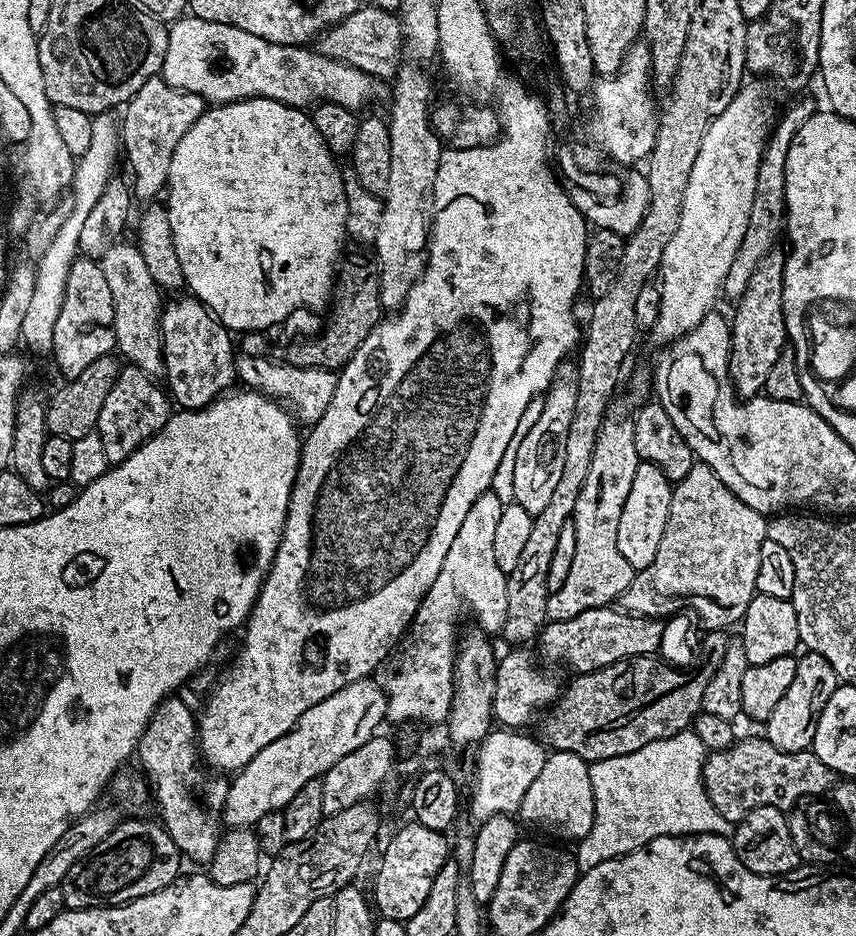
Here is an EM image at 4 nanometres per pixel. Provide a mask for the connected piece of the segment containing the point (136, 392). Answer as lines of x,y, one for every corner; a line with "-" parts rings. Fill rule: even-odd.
131,366
121,367
106,402
102,402
102,410
98,414
98,422
94,431
102,438
102,446
106,450
109,465
115,466
124,461
138,446
142,446
162,426
166,426
170,415
169,397
165,389
160,388
153,377
147,376
141,368
-
165,396
165,397
164,397

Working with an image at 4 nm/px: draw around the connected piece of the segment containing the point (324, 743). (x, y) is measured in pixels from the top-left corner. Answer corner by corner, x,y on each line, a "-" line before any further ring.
375,679
355,680
342,690
330,694
330,698
322,698
289,732
282,734
266,750
258,750
254,758
245,768
231,777
226,794
226,806
222,817
228,828
252,828
262,818
262,814
279,812
306,786
306,782
319,780
334,762
346,758
362,742
377,735
380,723
385,723
388,715
388,696

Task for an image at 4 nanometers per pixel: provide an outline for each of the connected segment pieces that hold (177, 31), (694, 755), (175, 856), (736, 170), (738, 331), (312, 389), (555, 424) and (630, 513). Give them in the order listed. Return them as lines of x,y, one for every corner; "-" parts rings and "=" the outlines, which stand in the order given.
191,14
171,21
166,58
159,75
178,91
198,94
212,106
261,96
290,104
293,108
327,102
360,110
372,99
380,100
383,96
385,99
386,96
385,85
375,77
332,57
324,57
311,47
271,44
258,38
258,34
238,30
238,26
210,22
=
694,731
650,742
634,754
589,763
593,787
594,822
590,832
574,848
576,865
587,870
598,862
613,860
646,846
659,836
714,834
731,837
734,825
718,810
704,789
706,750
=
127,820
117,824
79,864
70,866
59,886
65,909
128,904
170,886
181,875
182,853
167,830
156,822
=
745,83
738,94
710,122
710,130
706,130
706,138
702,138
702,147
698,149
698,158
694,158
694,170
690,170
690,178
686,182
686,192
682,194
680,213
676,218
670,238
662,250
662,262
658,273
660,290
660,313
650,329
650,336
656,346
667,346
679,336
684,336
707,312
713,311
716,295
721,295
726,270
730,270
730,262
734,260
737,246
745,230
750,212
750,202
754,200
754,185
758,182
758,162
762,158
764,148
774,127
772,104
768,101
768,92
763,83
=
765,254
754,266
746,290
735,301
736,313
730,316
732,345
728,351
728,373
732,389
739,399
753,400
761,395
778,354
786,347
788,331
782,314
782,290
784,289
784,260
=
271,355
240,356
236,362
239,383
253,392
263,392
265,396
270,396
283,404
301,425
316,424
318,418
326,414
326,408
330,406
330,400
334,398
337,373
326,368
303,368
281,362
279,359
278,361
272,359
=
576,364
560,365
552,385
543,397
544,405
538,422
522,438
522,446
514,454
514,503
522,506
531,516
537,516
550,502
558,481
562,478
562,466
566,459
566,434
570,434
570,422
574,419
574,406
578,403
578,370
=
642,462
638,470
634,470
634,482
630,485
630,495
622,506
622,515
618,517
618,550
622,553
622,558
630,562
633,570
650,566
650,562
654,562
655,556
658,555
658,545
662,543
662,534
666,534
666,518
670,518
673,487
673,481
668,480
666,474
658,470
658,466

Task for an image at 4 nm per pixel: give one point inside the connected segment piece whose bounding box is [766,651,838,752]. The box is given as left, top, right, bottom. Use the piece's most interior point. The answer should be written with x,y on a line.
791,727

